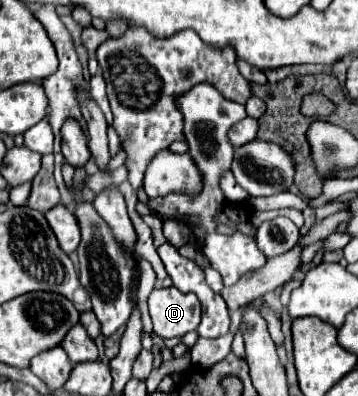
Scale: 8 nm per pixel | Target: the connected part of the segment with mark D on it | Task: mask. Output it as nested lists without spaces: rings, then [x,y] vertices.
[[[176,287],[154,289],[148,299],[154,333],[160,337],[182,337],[196,331],[200,325],[200,301],[192,293],[182,293]]]

